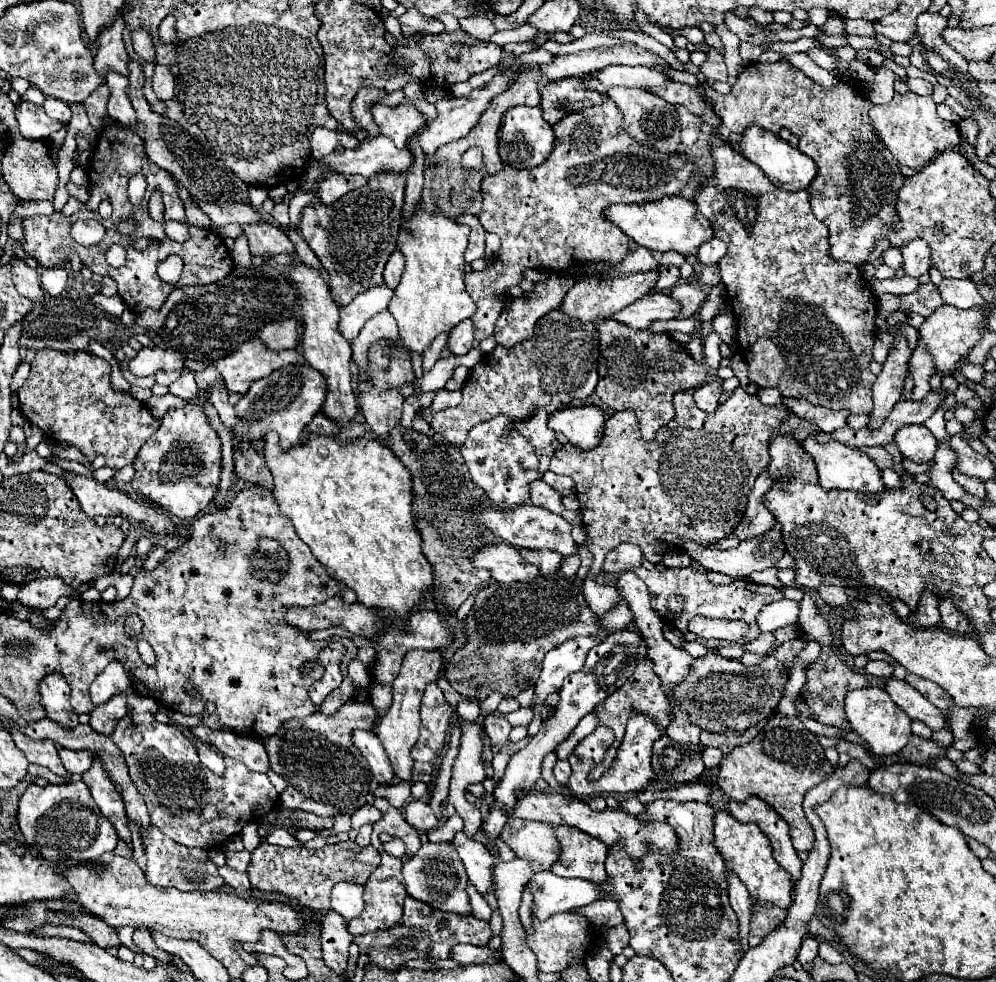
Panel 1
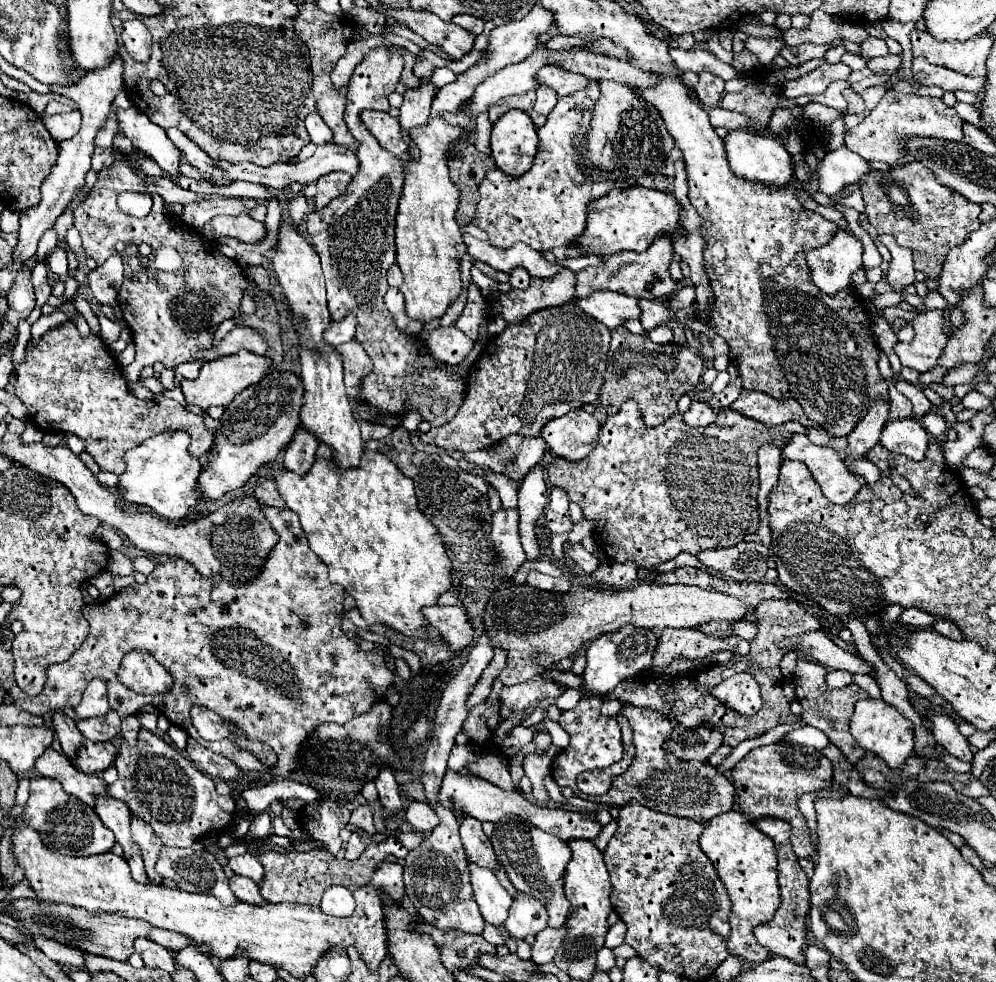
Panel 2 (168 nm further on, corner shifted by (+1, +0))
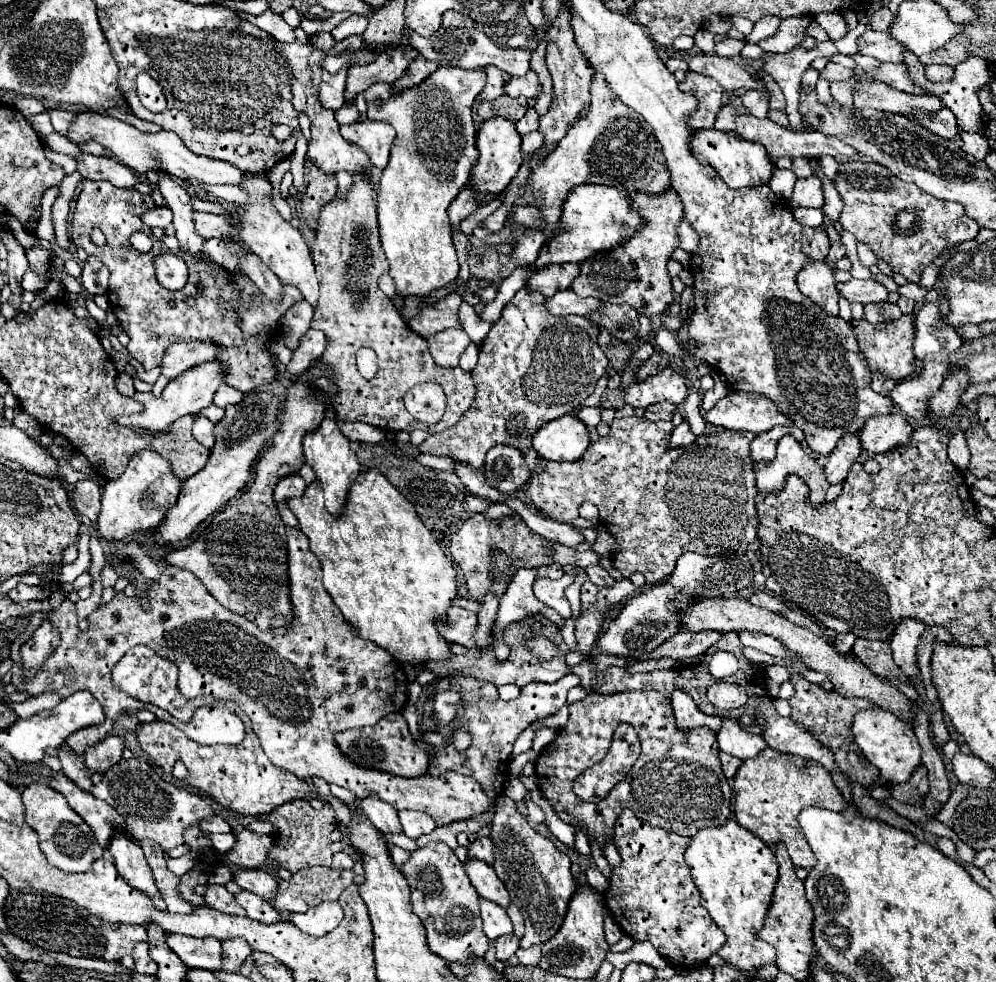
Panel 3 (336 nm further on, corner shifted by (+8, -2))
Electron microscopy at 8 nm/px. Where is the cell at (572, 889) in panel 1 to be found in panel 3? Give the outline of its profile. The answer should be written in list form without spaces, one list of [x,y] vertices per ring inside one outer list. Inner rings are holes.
[[[511,933],[511,935],[501,935],[501,937],[497,937],[495,947],[497,947],[497,957],[499,957],[501,961],[507,961],[507,959],[519,949],[519,937],[517,937],[515,933]]]

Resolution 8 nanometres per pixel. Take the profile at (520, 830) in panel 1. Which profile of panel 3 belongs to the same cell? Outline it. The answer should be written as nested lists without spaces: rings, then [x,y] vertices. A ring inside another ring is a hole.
[[[495,811],[489,837],[495,845],[493,869],[505,883],[511,895],[511,903],[521,909],[521,915],[525,919],[525,935],[521,939],[521,947],[549,941],[561,927],[565,905],[575,891],[571,859],[567,857],[567,853],[559,851],[551,839],[535,831],[519,811]]]

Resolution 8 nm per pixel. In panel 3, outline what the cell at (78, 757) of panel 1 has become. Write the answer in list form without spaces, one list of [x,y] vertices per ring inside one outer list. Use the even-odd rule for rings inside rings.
[[[111,735],[105,741],[99,741],[97,745],[85,749],[83,759],[91,773],[105,773],[109,767],[113,767],[115,763],[121,761],[123,749],[125,749],[125,745],[121,743],[121,739]]]

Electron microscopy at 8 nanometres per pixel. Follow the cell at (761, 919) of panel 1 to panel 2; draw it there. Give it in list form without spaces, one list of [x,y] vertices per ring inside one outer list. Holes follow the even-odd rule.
[[[758,819],[756,827],[766,833],[778,851],[778,882],[781,889],[781,901],[772,923],[766,925],[758,925],[754,929],[754,937],[756,941],[766,947],[770,953],[778,955],[778,957],[788,957],[794,963],[804,963],[804,945],[806,945],[806,915],[808,915],[808,899],[810,899],[810,891],[808,891],[808,877],[802,871],[802,867],[798,865],[798,857],[792,851],[790,845],[790,825],[786,821],[780,819]]]

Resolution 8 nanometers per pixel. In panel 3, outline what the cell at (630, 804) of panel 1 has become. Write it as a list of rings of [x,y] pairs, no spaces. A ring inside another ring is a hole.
[[[591,864],[585,871],[589,884],[597,889],[600,893],[604,893],[608,885],[608,879],[598,870],[595,864]]]

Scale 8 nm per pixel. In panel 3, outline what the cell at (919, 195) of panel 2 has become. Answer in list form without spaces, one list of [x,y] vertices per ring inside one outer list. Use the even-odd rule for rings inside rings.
[[[843,161],[835,187],[845,203],[841,211],[843,229],[867,243],[877,257],[887,261],[907,281],[919,283],[923,269],[939,253],[955,243],[971,241],[979,233],[977,221],[967,217],[963,205],[939,201],[877,163]]]

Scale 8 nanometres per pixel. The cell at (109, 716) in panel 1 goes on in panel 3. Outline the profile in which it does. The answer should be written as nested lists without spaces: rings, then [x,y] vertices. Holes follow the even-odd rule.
[[[106,717],[105,723],[101,723],[101,725],[83,727],[83,729],[79,729],[79,731],[71,733],[65,743],[67,743],[75,753],[83,753],[85,747],[95,745],[95,743],[103,741],[105,737],[109,737],[109,735],[111,735],[111,729],[113,729],[113,721]]]

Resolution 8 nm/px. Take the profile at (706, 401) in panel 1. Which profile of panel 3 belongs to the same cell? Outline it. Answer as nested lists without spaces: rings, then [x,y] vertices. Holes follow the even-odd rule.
[[[681,421],[675,429],[673,429],[673,435],[671,435],[671,447],[683,447],[683,445],[689,445],[695,441],[695,435],[691,431],[691,425],[689,421]]]

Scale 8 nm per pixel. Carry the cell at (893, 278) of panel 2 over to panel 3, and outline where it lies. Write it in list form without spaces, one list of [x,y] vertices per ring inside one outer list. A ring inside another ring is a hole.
[[[873,277],[871,279],[851,279],[849,283],[837,283],[837,289],[849,301],[859,301],[859,303],[877,303],[889,297],[887,287],[883,287]]]

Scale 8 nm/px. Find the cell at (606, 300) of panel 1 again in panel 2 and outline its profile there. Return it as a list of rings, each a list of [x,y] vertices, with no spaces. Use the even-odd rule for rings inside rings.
[[[656,239],[652,247],[648,247],[642,253],[632,253],[632,251],[622,251],[614,253],[610,257],[604,257],[604,265],[600,267],[586,267],[584,271],[578,273],[576,281],[576,297],[586,297],[594,291],[616,291],[628,297],[636,299],[664,299],[674,295],[678,291],[678,283],[670,277],[668,267],[672,263],[672,239]]]

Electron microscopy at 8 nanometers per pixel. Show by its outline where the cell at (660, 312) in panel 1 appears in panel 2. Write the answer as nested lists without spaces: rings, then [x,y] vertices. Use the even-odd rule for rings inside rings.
[[[596,291],[584,299],[574,299],[572,305],[586,311],[588,315],[592,315],[596,321],[606,325],[608,329],[620,327],[624,319],[640,317],[638,299],[612,293],[612,291]]]

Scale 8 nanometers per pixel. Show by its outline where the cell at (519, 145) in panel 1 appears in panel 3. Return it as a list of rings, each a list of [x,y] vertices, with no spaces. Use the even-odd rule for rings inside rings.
[[[493,117],[487,119],[477,135],[477,151],[479,159],[469,175],[469,183],[475,189],[475,199],[483,201],[487,197],[495,197],[511,183],[511,179],[517,175],[521,167],[521,135],[515,129],[515,123],[505,117]]]

